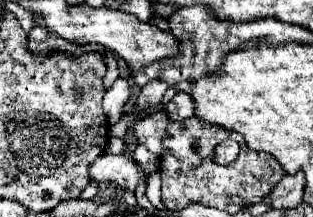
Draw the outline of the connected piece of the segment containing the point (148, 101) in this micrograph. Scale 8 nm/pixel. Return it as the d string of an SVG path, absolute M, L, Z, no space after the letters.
M149 81L145 87L141 87L141 93L137 97L137 107L145 109L145 107L157 107L163 93L169 89L169 83L165 81Z

